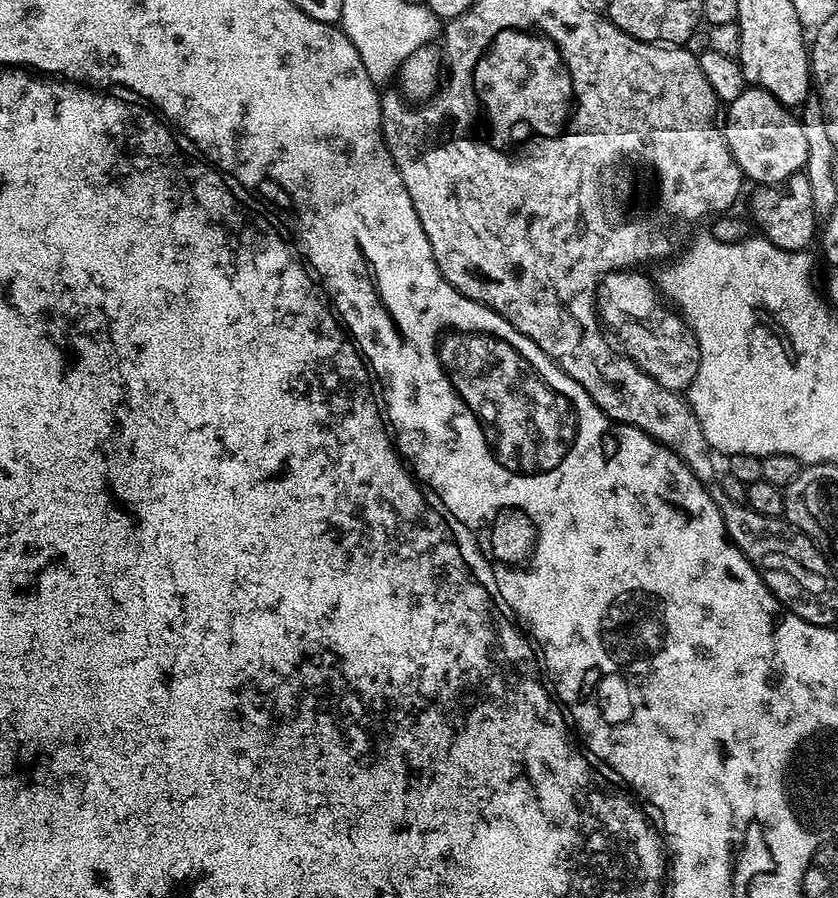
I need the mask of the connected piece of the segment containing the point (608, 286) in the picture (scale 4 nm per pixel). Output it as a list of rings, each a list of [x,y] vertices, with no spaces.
[[[619,271],[600,282],[600,287],[596,289],[596,310],[601,325],[610,333],[619,351],[631,358],[641,372],[650,374],[658,386],[683,393],[694,382],[694,374],[698,374],[698,338],[679,311],[669,306],[661,293],[660,297],[652,289],[651,282],[642,272]]]

